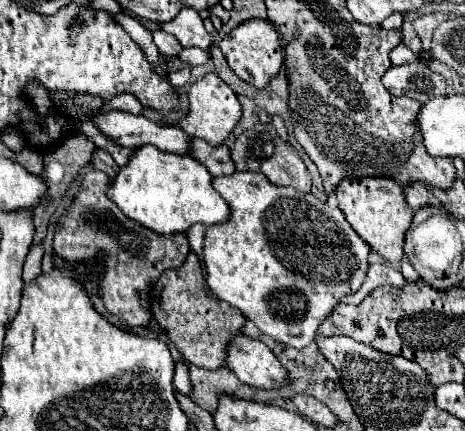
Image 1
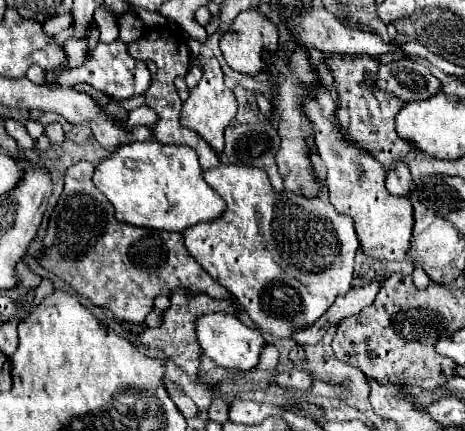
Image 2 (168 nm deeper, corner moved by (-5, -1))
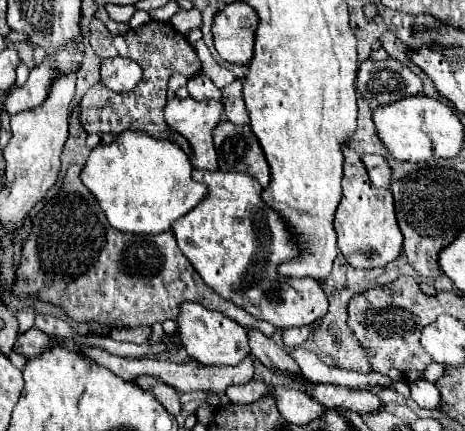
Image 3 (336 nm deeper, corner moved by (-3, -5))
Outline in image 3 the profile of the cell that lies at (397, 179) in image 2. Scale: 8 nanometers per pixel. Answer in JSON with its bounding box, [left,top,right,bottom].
[362,155,390,187]

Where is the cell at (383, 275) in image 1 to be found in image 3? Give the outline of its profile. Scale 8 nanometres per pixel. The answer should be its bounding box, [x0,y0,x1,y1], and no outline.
[282,327,310,349]

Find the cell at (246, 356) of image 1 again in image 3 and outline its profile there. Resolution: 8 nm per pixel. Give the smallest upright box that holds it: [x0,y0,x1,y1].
[176,303,250,365]

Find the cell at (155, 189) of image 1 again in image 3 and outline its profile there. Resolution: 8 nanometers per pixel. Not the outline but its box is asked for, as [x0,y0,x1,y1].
[80,131,206,233]

